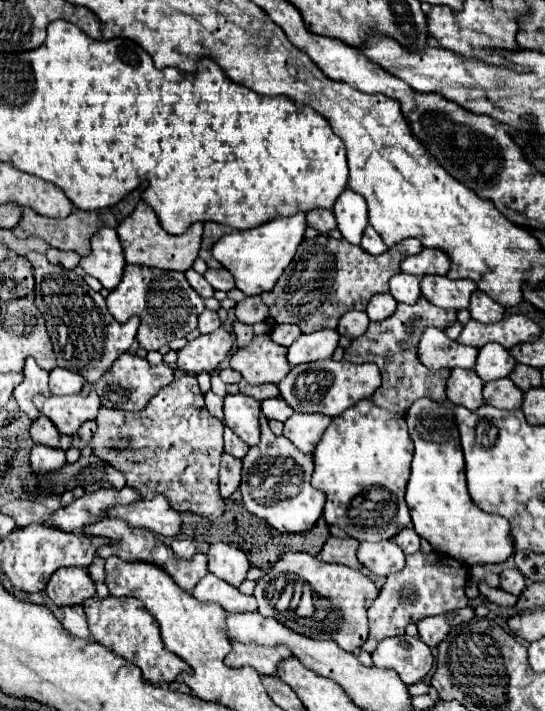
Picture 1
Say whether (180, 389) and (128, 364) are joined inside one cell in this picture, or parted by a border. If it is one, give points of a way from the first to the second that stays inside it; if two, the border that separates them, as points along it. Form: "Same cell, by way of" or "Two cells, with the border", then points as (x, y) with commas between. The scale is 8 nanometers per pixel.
Two cells, with the border (101, 406), (125, 412), (141, 411), (148, 406), (150, 399), (160, 389), (167, 387), (175, 380)

